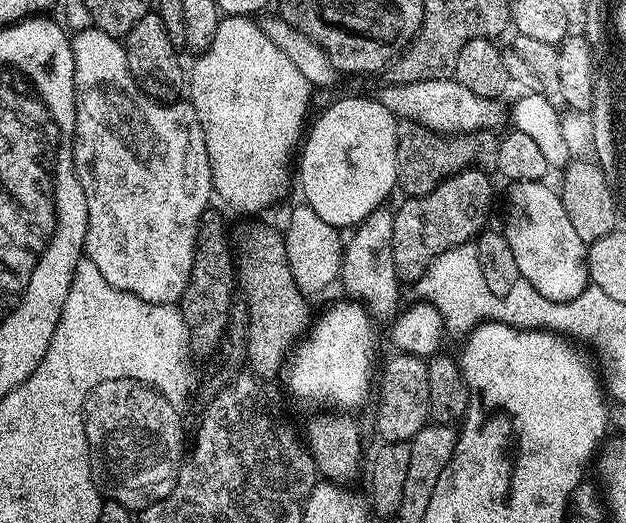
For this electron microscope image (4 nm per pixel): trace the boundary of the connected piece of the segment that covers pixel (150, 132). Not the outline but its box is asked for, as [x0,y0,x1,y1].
[71,25,213,304]

